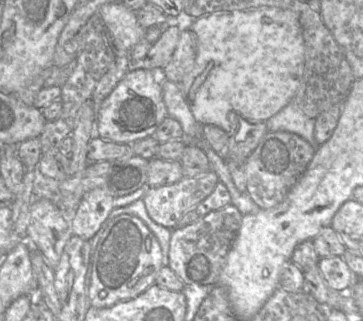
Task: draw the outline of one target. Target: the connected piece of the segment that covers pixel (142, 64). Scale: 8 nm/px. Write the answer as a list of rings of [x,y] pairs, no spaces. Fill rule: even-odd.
[[[164,26],[160,38],[153,44],[147,55],[138,61],[129,62],[128,71],[137,69],[163,69],[170,61],[178,43],[180,31],[176,26]]]

